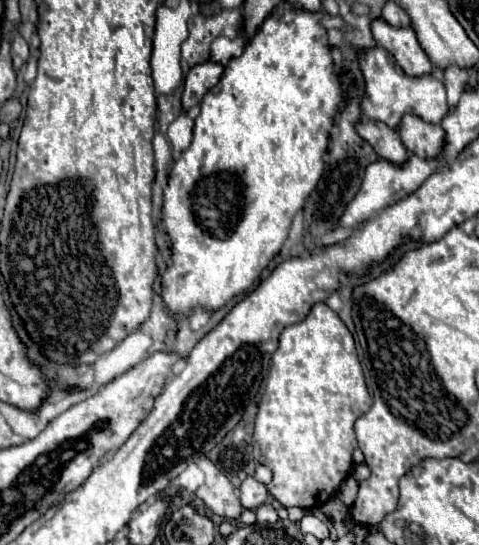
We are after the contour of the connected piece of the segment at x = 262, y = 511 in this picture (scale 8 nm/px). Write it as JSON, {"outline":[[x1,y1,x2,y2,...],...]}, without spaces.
{"outline":[[264,503,264,505,260,505,256,509,256,517,258,517,258,523,270,523,272,525,272,523,278,521,276,509,272,505,268,505,268,503]]}

